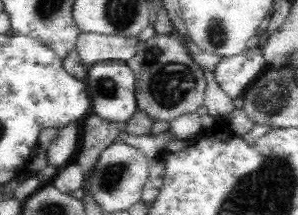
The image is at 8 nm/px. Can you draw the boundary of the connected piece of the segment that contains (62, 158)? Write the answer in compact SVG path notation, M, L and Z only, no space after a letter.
M76 123L60 128L58 136L50 143L47 152L49 165L54 165L57 171L69 164L78 151L79 145L79 125Z

